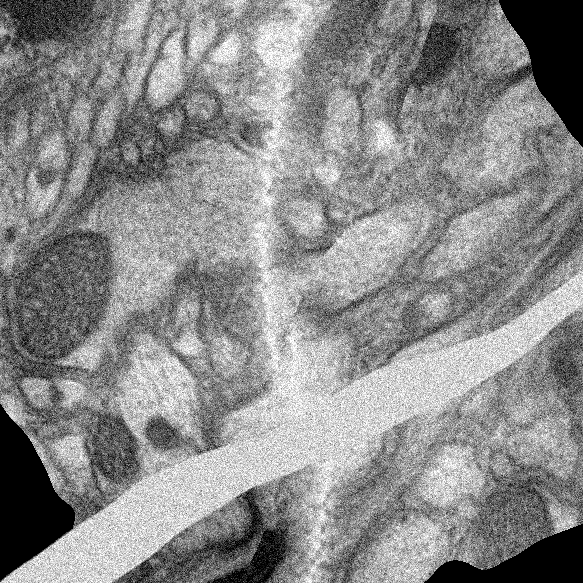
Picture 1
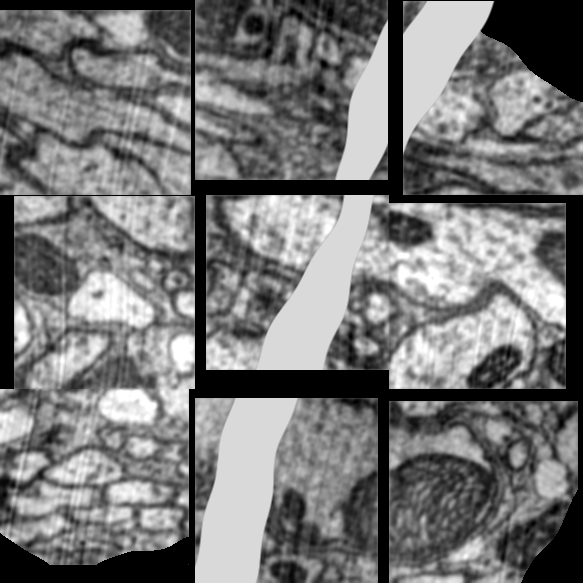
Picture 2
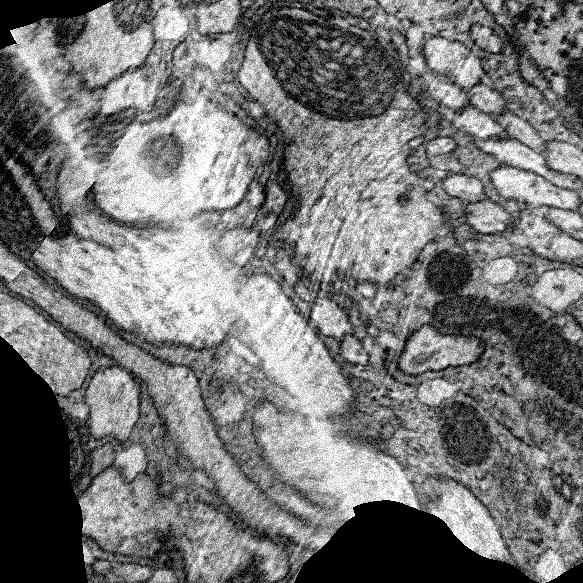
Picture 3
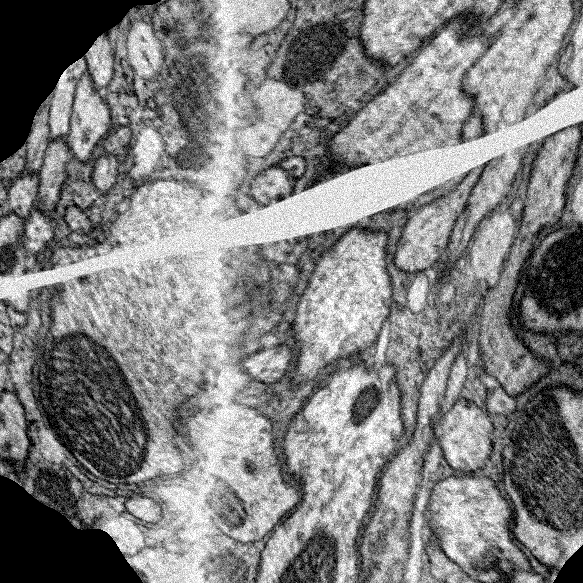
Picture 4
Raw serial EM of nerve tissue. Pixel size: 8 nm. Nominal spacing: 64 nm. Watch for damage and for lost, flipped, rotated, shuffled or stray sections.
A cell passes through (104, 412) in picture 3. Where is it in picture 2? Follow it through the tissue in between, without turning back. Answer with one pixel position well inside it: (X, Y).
(451, 114)

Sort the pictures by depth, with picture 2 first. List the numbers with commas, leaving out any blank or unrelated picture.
2, 4, 1, 3

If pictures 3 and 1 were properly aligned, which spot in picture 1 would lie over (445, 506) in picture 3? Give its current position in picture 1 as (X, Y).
(506, 55)

